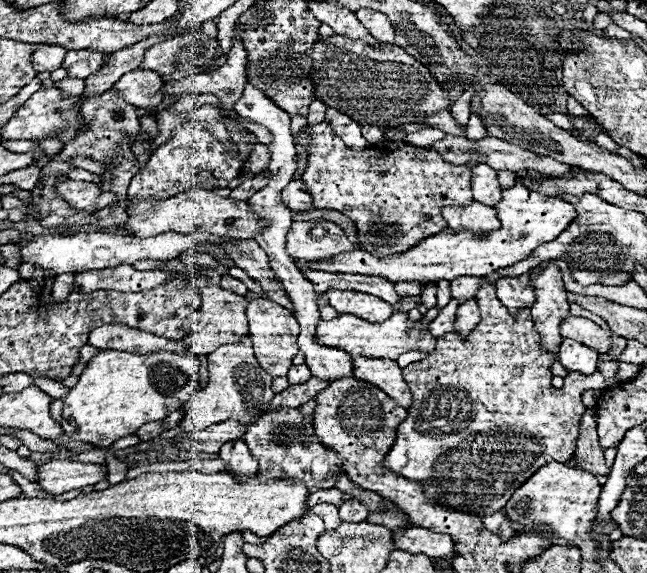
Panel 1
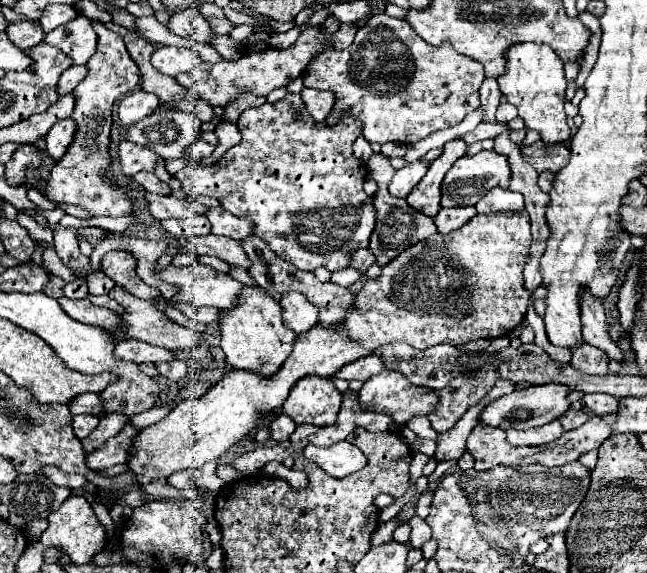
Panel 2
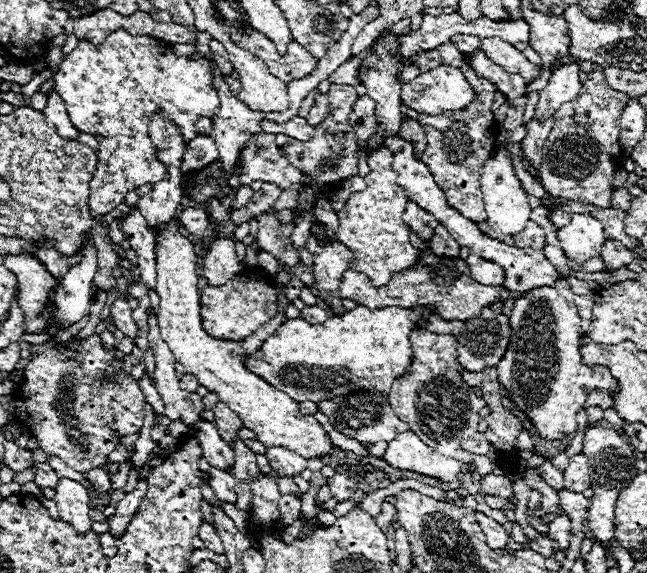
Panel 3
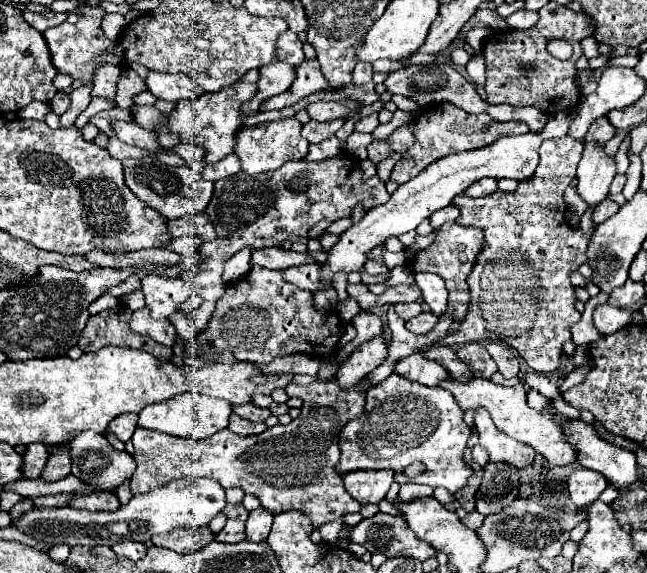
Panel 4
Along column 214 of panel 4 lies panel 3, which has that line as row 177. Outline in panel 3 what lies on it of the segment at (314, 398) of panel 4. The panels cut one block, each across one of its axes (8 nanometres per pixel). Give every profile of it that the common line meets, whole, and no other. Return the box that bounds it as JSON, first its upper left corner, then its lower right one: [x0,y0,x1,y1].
[410,40,496,224]

